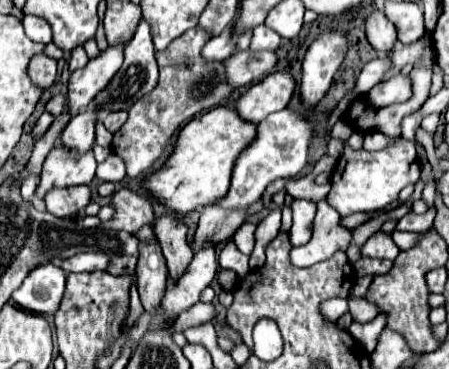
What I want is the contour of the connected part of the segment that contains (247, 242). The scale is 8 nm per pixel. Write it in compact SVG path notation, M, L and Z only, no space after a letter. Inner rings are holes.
M245 222L245 224L241 224L239 230L233 234L233 240L235 240L237 248L239 248L243 254L251 254L251 250L253 250L253 244L255 244L255 228L257 228L255 222Z

